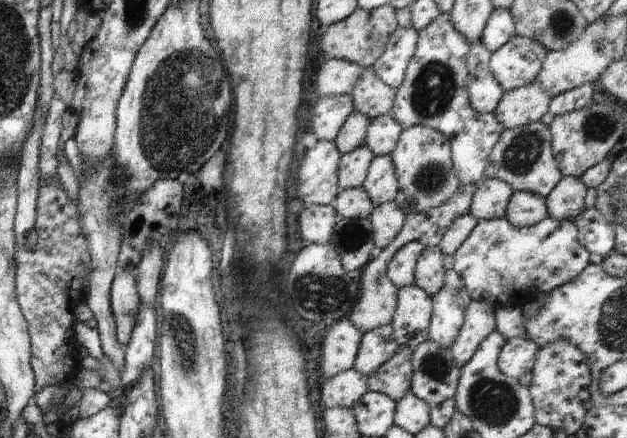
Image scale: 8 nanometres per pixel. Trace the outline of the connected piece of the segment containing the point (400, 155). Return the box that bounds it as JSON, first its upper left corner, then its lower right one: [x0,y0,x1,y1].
[391,125,462,213]

